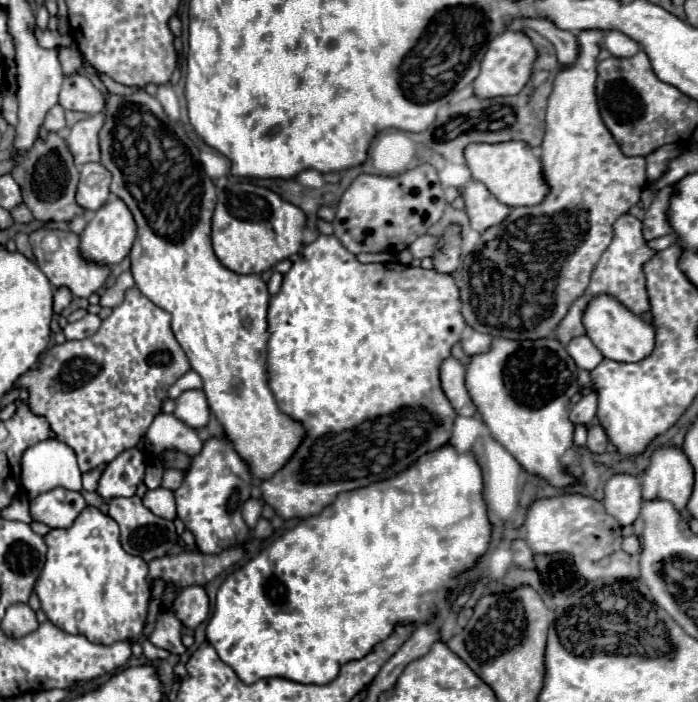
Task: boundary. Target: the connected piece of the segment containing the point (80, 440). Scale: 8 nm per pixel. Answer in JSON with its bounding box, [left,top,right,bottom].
[16,286,190,474]

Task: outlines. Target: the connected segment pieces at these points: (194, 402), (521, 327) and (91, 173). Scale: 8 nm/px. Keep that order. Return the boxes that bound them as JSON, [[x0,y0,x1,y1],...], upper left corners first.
[[174,390,210,428],[458,32,646,340],[78,162,110,210]]

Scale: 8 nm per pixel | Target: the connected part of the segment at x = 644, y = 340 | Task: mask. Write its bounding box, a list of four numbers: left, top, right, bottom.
[582,294,654,362]

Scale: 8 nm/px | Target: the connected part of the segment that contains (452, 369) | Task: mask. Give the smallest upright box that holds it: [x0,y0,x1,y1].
[440,358,476,416]

